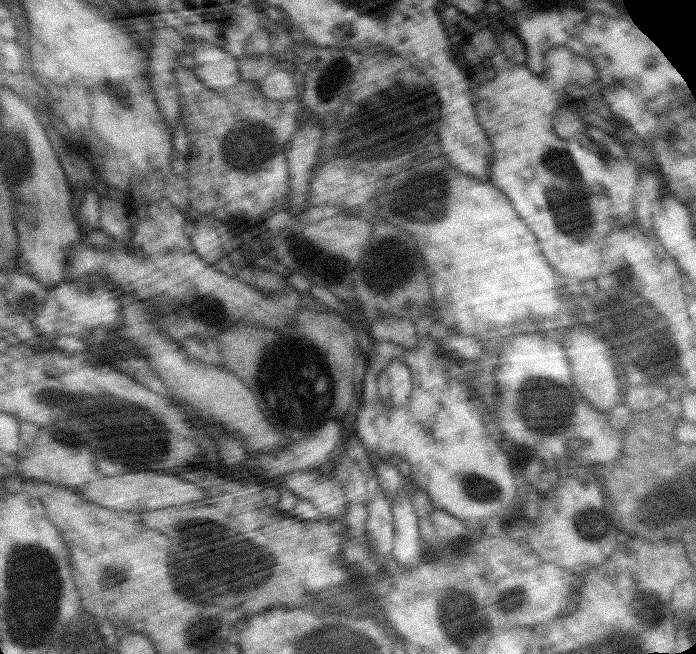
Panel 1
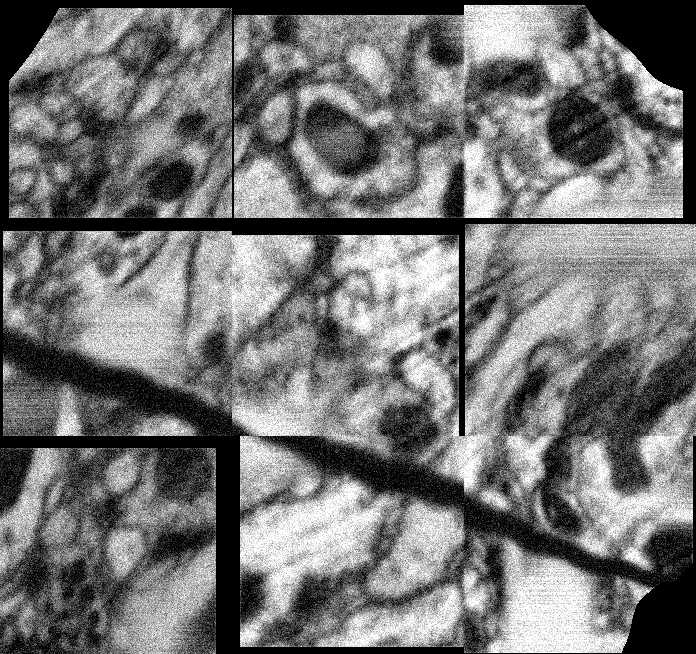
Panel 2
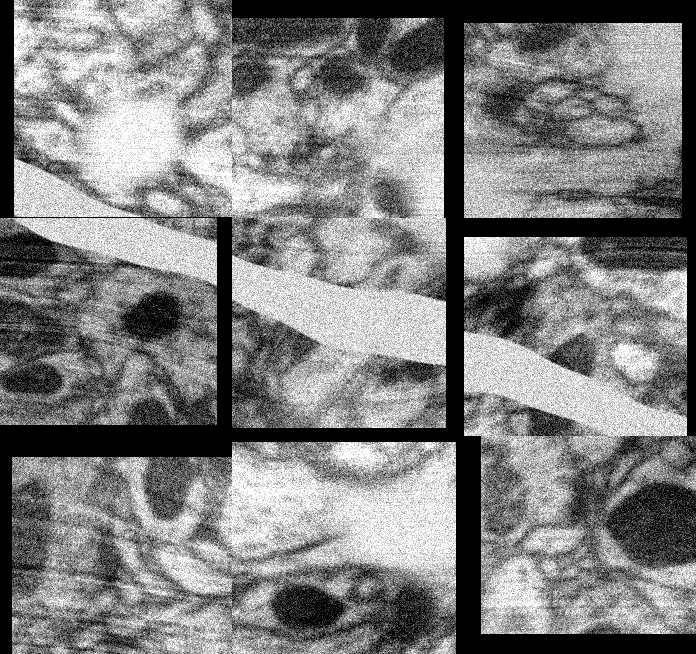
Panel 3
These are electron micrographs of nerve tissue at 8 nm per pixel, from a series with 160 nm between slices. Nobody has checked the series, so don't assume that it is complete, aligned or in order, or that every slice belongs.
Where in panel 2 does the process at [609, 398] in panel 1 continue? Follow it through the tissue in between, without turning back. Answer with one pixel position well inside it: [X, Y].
[272, 126]

